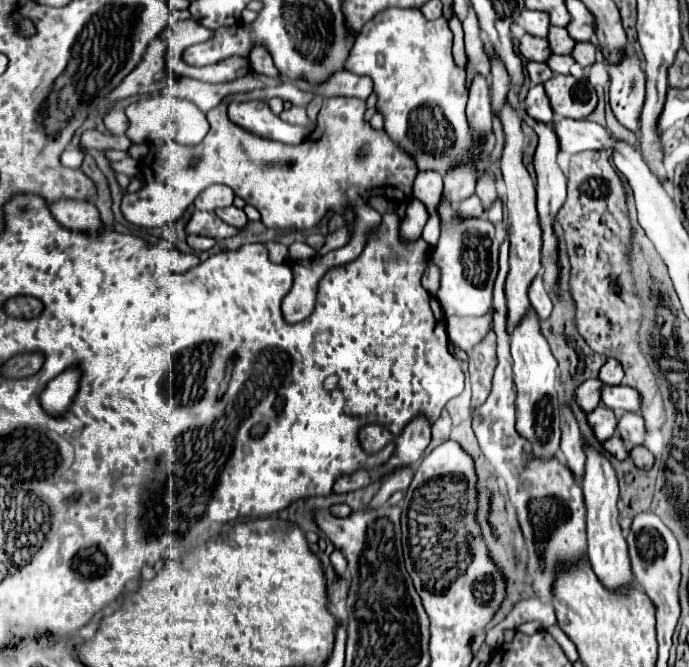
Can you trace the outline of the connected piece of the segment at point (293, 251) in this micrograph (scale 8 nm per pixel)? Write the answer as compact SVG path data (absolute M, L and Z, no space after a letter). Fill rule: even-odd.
M292 243L292 245L290 245L290 259L294 259L294 261L314 259L316 255L318 255L318 251L312 249L312 247L306 245L306 243Z

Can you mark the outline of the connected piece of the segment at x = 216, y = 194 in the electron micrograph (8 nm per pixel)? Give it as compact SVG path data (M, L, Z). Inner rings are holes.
M212 185L208 189L204 189L196 201L194 201L194 207L200 209L200 211L210 211L214 213L216 209L222 209L222 207L230 207L234 201L234 191L226 185Z

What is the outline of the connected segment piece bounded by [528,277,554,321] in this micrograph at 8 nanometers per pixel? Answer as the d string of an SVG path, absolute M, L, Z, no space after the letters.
M536 277L528 289L528 297L530 297L530 305L534 307L534 311L538 313L538 317L542 321L546 321L550 315L552 315L552 301L550 301L550 295L542 283L542 277Z

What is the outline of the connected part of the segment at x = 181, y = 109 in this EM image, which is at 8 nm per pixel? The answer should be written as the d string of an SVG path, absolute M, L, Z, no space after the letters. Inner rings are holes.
M174 95L144 99L140 103L126 107L124 113L130 119L130 127L126 135L132 139L132 143L150 143L156 139L166 139L166 141L176 141L182 145L196 145L206 137L206 131L208 131L208 121L204 113L192 101L178 99Z

